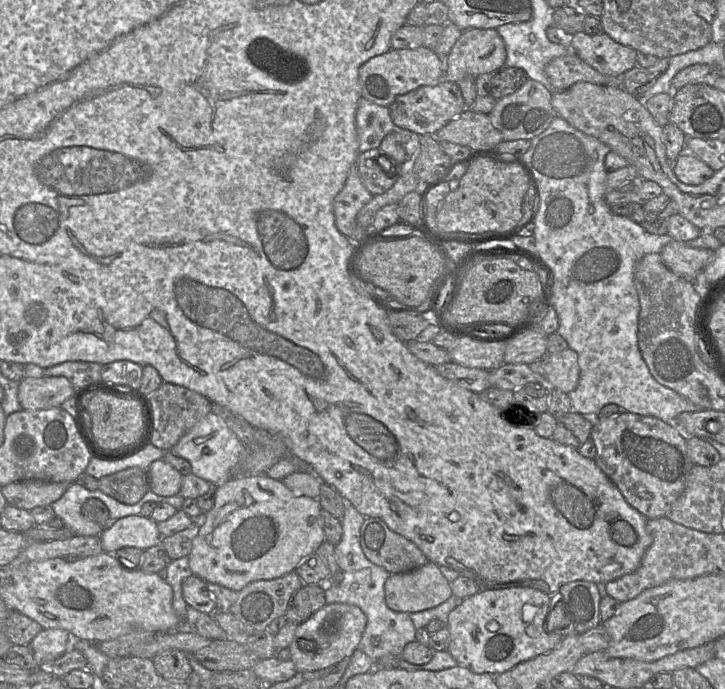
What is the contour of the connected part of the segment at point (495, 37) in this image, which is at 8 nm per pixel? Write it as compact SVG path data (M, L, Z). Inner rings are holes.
M496 29L464 30L444 59L444 80L458 83L466 77L494 73L505 66L506 57L505 43Z

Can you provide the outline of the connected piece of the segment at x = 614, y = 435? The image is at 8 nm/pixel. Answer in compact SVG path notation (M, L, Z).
M627 411L603 420L594 419L590 439L596 448L594 461L615 484L626 501L647 519L665 517L684 491L687 476L694 466L687 454L686 439L671 425L656 417Z

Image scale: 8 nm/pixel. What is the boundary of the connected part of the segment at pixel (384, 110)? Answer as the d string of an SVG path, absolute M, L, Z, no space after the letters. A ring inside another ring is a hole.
M363 97L358 102L356 128L359 153L379 148L386 135L401 129L393 123L389 107L380 106Z

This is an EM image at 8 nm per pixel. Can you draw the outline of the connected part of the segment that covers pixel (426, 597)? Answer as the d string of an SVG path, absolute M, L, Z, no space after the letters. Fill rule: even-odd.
M430 561L408 572L390 574L384 589L387 606L407 613L434 608L452 595L450 582Z

